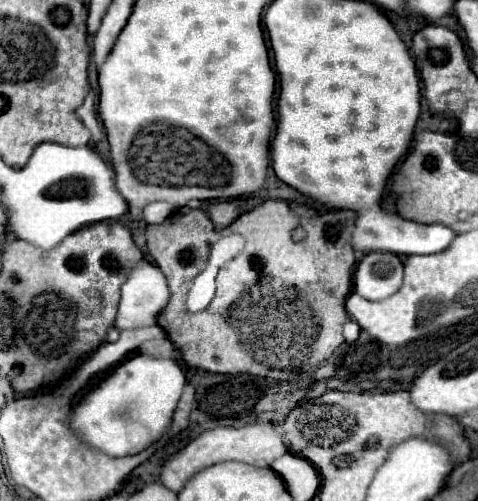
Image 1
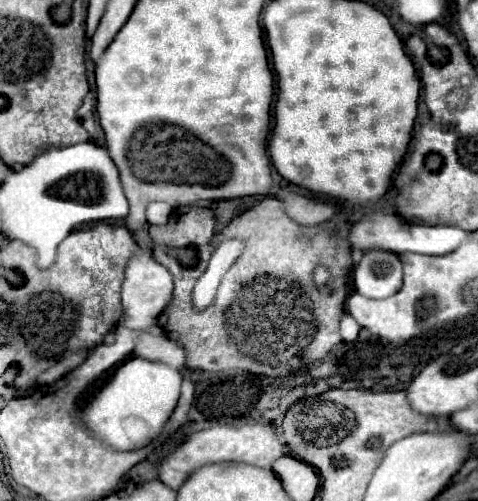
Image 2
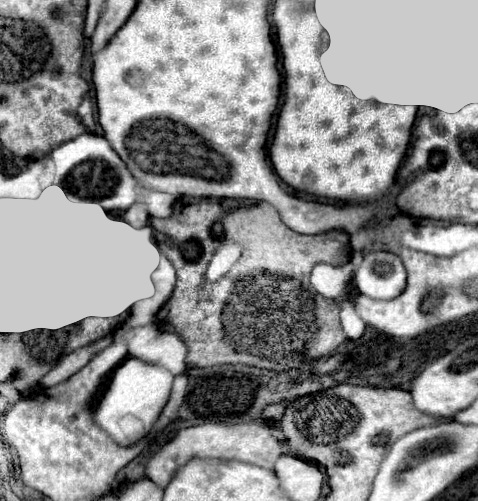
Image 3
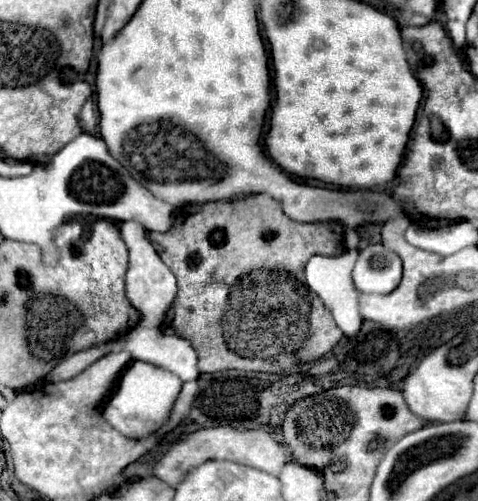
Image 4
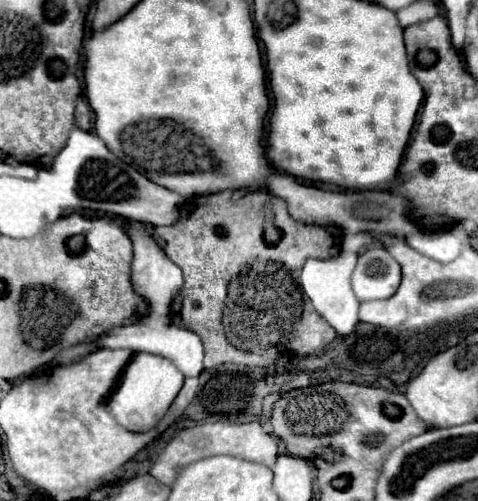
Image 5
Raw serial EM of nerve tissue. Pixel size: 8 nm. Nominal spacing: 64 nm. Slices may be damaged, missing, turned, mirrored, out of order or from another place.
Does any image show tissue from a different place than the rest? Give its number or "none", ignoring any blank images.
none

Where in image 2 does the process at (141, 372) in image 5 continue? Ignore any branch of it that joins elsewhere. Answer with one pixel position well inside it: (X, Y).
(127, 414)

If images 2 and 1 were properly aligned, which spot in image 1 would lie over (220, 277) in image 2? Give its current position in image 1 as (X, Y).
(220, 277)

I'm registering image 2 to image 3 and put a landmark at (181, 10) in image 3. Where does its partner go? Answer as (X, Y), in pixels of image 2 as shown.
(180, 7)

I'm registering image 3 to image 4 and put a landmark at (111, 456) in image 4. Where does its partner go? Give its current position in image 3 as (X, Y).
(108, 457)

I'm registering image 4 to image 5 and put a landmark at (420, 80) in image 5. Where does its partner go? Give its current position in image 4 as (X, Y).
(419, 82)

